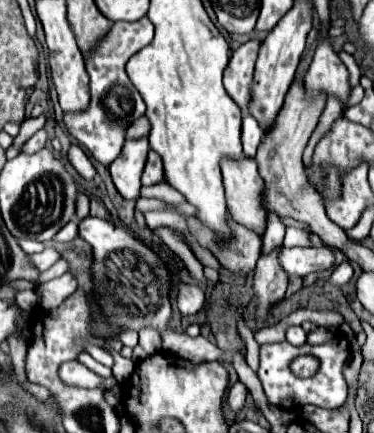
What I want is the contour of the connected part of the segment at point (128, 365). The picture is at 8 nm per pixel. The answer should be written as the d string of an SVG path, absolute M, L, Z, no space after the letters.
M111 350L110 354L114 358L115 364L112 367L113 376L118 383L124 383L129 380L135 371L135 362L132 359L125 358L119 352Z

